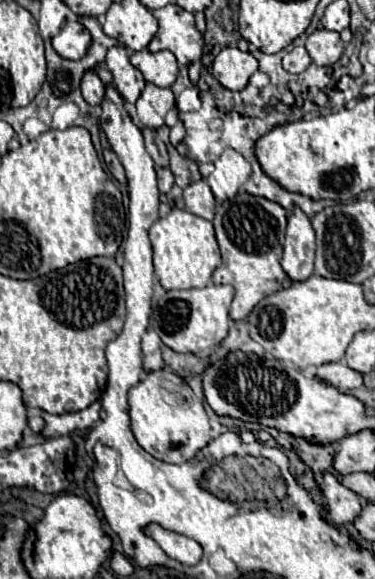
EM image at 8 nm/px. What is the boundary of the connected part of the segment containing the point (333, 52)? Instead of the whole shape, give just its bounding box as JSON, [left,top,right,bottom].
[306,30,344,66]

